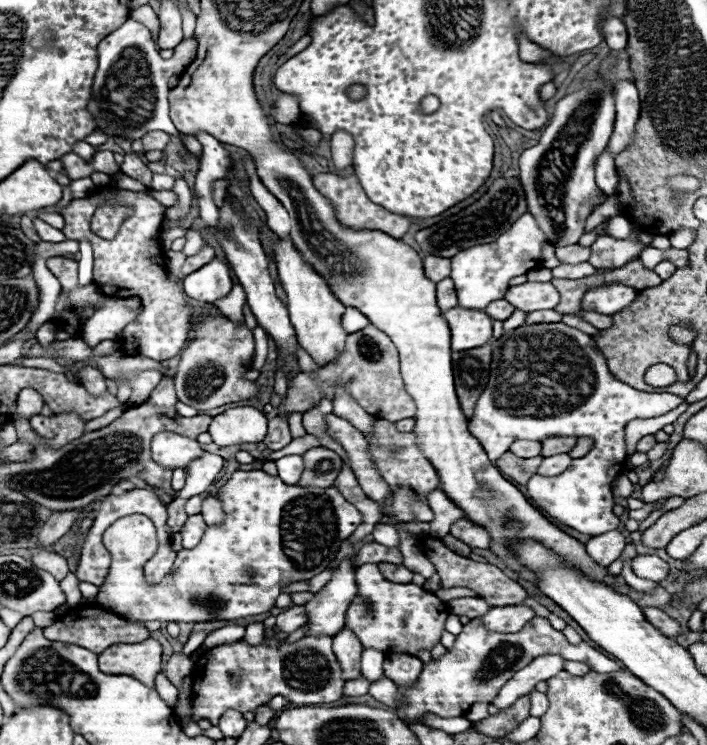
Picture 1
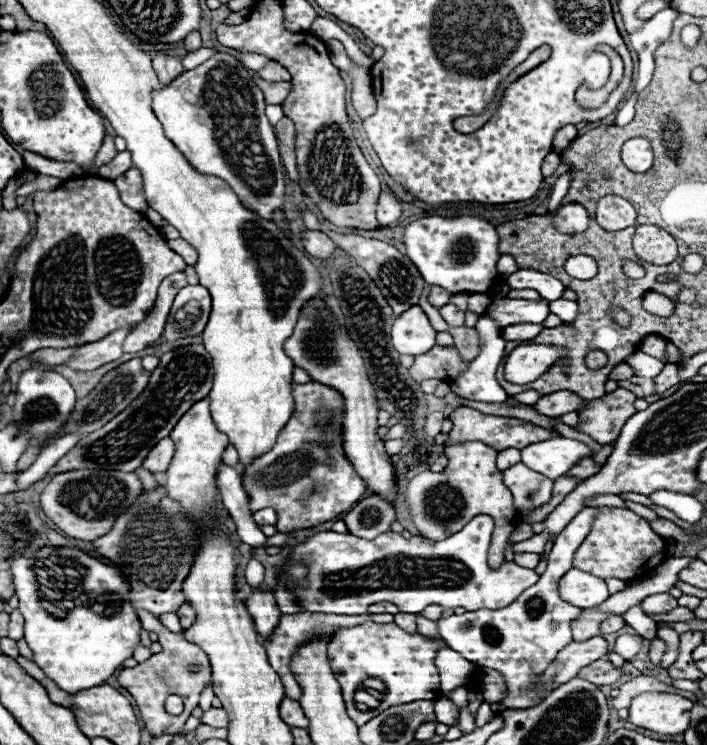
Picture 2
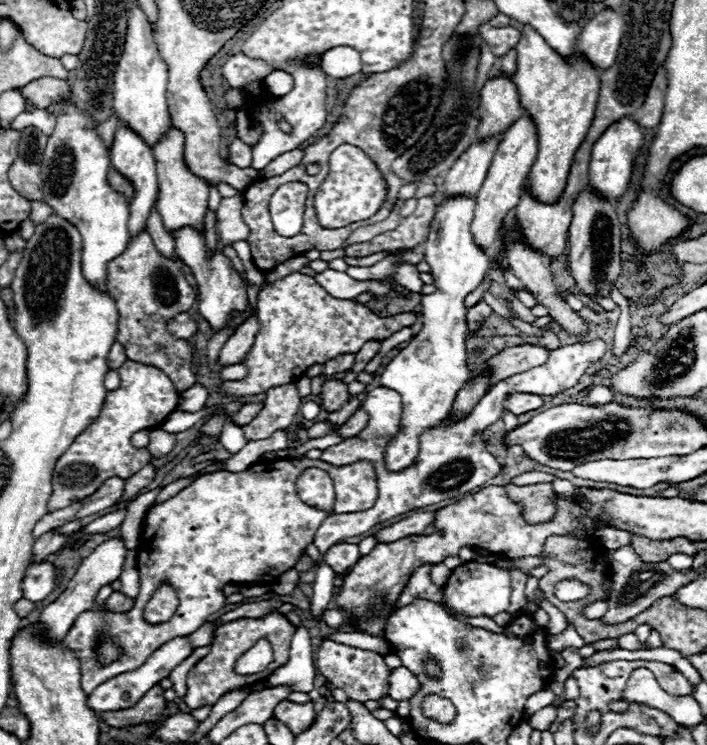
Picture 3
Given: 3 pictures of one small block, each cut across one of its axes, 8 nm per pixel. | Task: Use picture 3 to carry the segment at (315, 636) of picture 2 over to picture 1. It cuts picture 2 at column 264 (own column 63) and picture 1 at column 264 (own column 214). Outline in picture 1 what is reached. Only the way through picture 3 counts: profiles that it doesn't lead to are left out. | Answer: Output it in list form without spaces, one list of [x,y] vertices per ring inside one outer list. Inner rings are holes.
[[[262,470],[234,472],[232,478],[220,488],[216,498],[222,502],[224,520],[216,526],[208,526],[196,548],[180,550],[172,572],[162,584],[148,586],[142,568],[124,568],[122,562],[116,562],[110,566],[108,578],[98,592],[98,604],[132,620],[142,620],[142,610],[168,610],[170,622],[232,620],[270,612],[286,584],[310,580],[326,570],[334,560],[340,542],[346,540],[362,522],[362,514],[350,502],[346,502],[336,488],[286,486],[278,476],[270,476]],[[246,568],[254,570],[252,578],[246,576]],[[236,584],[244,584],[248,590],[236,590]]]

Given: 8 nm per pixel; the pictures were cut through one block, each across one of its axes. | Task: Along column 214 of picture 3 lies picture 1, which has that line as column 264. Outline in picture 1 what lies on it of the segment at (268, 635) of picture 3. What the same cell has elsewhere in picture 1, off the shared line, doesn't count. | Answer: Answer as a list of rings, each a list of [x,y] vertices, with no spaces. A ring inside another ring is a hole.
[[[304,636],[294,644],[284,644],[284,640],[272,638],[264,638],[258,646],[250,646],[244,640],[222,644],[208,652],[208,660],[204,652],[190,676],[194,720],[206,718],[214,726],[218,726],[218,720],[226,710],[256,710],[260,704],[272,700],[276,694],[284,696],[296,706],[336,702],[344,696],[346,682],[342,678],[340,664],[336,664],[330,636]],[[228,674],[238,674],[240,682],[232,686]]]

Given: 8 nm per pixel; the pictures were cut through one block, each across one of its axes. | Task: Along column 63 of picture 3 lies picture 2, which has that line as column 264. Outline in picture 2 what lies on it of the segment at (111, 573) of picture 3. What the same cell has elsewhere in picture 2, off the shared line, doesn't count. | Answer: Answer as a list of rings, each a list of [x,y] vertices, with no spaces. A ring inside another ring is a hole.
[[[256,592],[250,598],[246,598],[244,602],[246,602],[248,612],[254,618],[258,634],[262,638],[270,638],[274,628],[280,622],[280,616],[282,616],[282,612],[278,610],[278,604],[276,604],[272,592]]]

